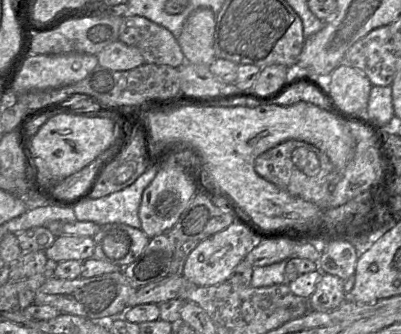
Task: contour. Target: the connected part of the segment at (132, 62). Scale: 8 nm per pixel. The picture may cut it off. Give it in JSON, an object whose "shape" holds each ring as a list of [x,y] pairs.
{"shape":[[[116,40],[97,55],[98,65],[113,71],[125,71],[144,64],[140,50]]]}

